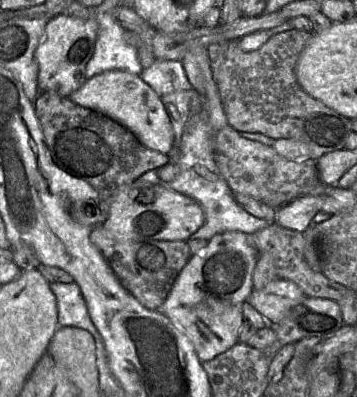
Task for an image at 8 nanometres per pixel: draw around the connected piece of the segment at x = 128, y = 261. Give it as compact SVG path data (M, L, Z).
M102 226L93 228L90 240L105 257L123 287L151 310L161 310L175 279L192 256L187 241L117 240Z

